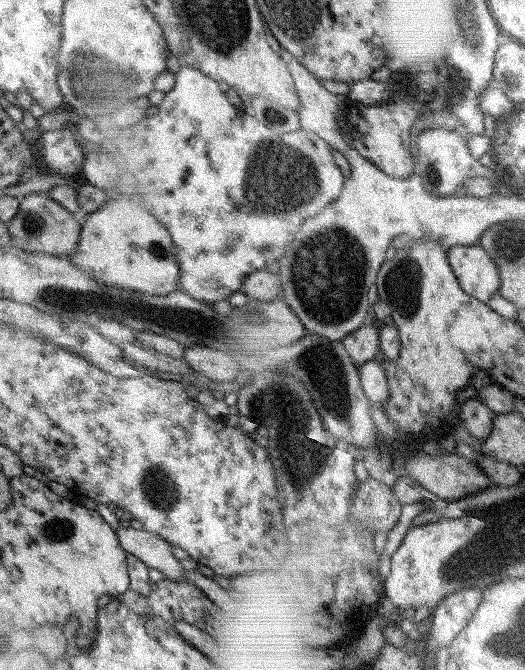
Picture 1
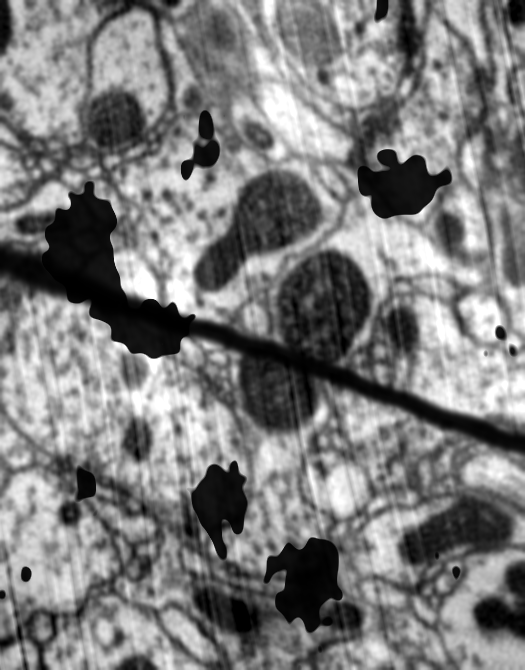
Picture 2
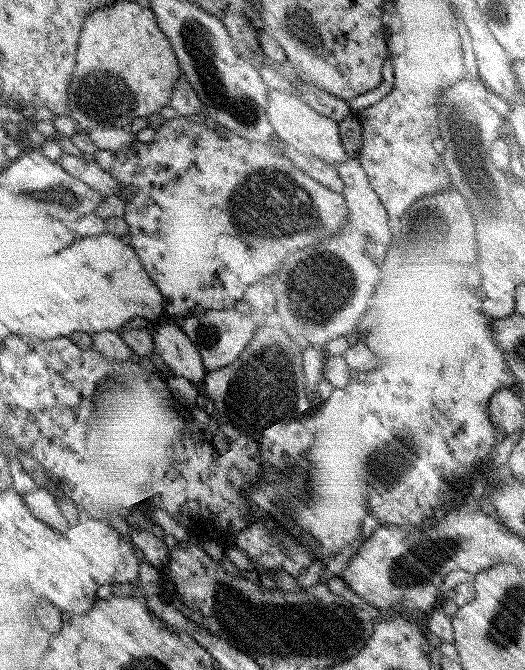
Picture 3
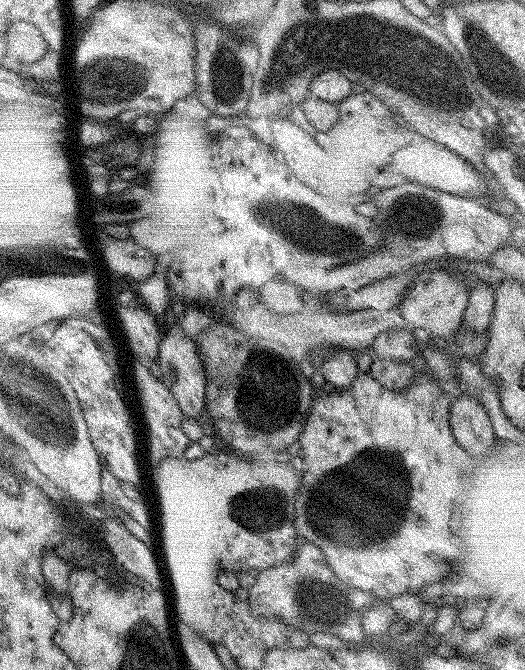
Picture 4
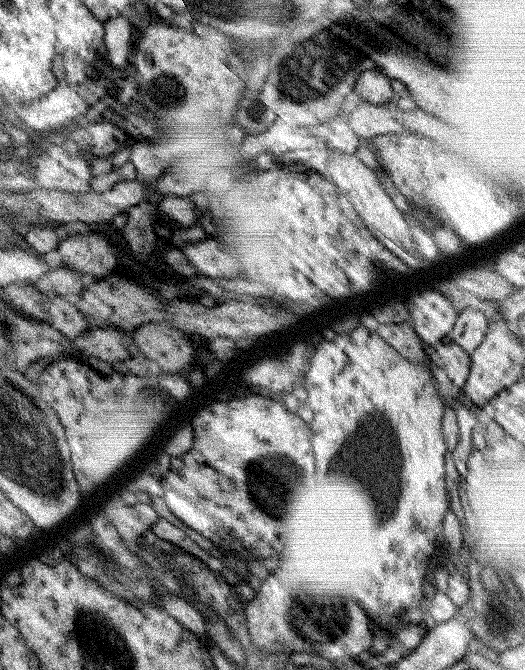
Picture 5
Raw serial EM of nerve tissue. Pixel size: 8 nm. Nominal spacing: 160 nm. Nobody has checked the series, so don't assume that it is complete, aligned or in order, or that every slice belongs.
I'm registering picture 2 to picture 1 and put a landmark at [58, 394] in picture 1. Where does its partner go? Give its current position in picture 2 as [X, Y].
[74, 357]

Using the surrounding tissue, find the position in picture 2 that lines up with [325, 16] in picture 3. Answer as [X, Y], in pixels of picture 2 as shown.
[334, 27]

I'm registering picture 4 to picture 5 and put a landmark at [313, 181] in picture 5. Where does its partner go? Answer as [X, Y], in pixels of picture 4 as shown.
[263, 155]

